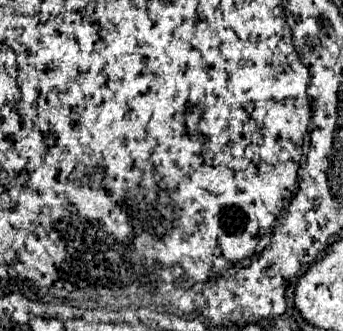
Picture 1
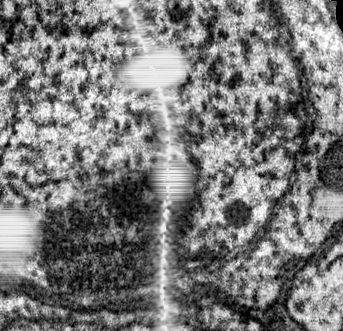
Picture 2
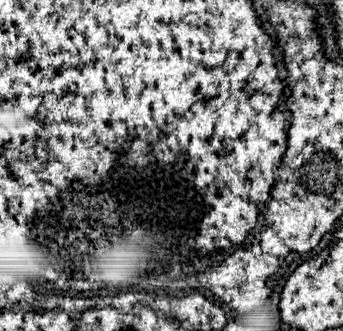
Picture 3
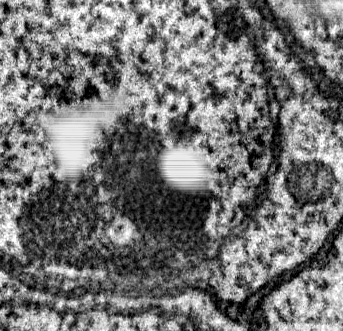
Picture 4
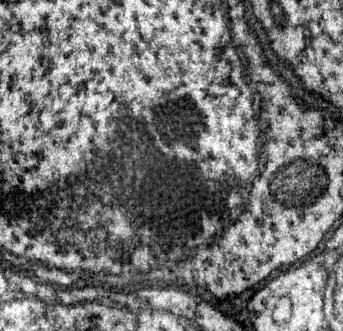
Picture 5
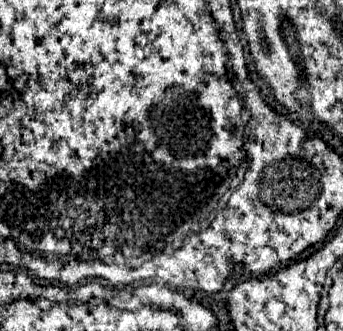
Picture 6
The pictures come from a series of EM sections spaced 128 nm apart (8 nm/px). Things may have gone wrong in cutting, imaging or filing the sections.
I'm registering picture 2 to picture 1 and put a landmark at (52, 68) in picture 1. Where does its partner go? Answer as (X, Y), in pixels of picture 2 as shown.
(53, 79)

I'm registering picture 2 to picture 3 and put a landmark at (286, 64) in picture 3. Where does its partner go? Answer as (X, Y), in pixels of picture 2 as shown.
(284, 59)

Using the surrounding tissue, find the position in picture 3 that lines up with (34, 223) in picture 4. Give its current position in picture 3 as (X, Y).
(33, 219)

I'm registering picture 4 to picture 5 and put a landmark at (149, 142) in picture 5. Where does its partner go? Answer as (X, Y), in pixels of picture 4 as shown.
(151, 148)

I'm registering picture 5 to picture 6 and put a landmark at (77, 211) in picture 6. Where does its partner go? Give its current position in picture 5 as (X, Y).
(76, 212)

